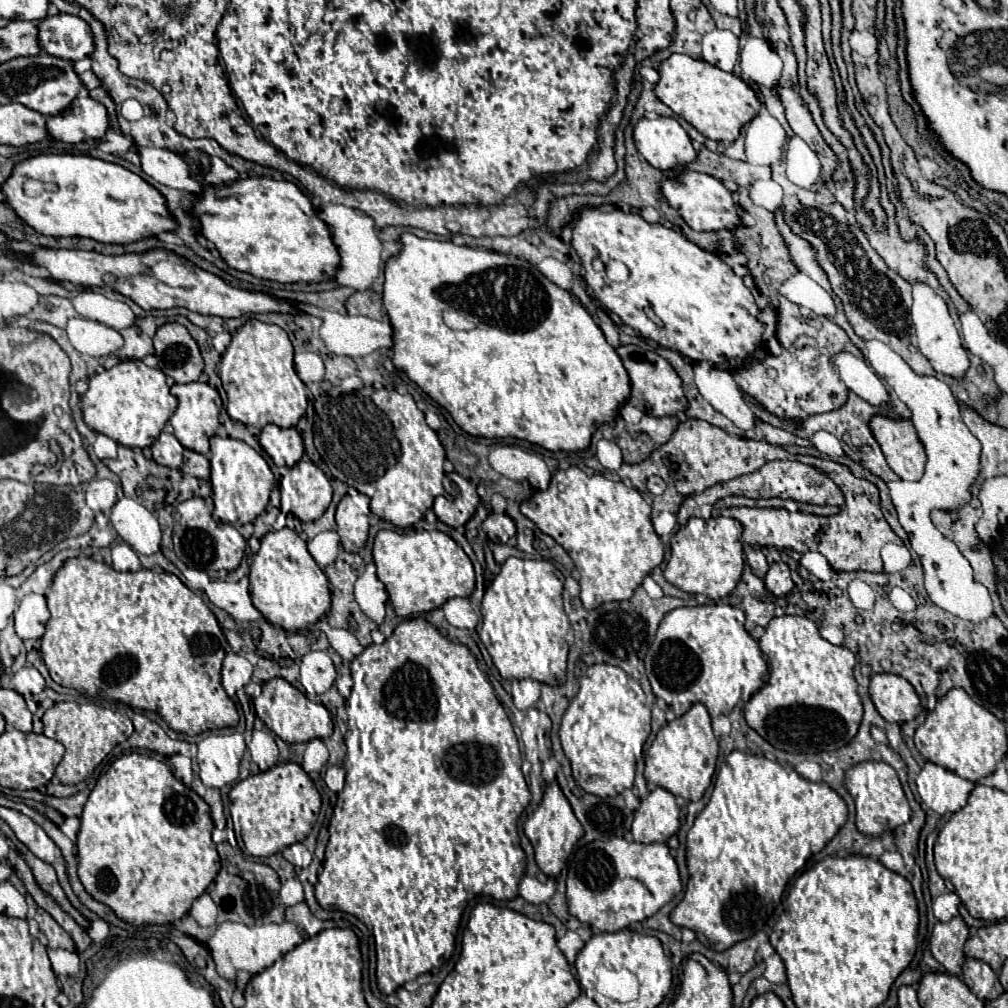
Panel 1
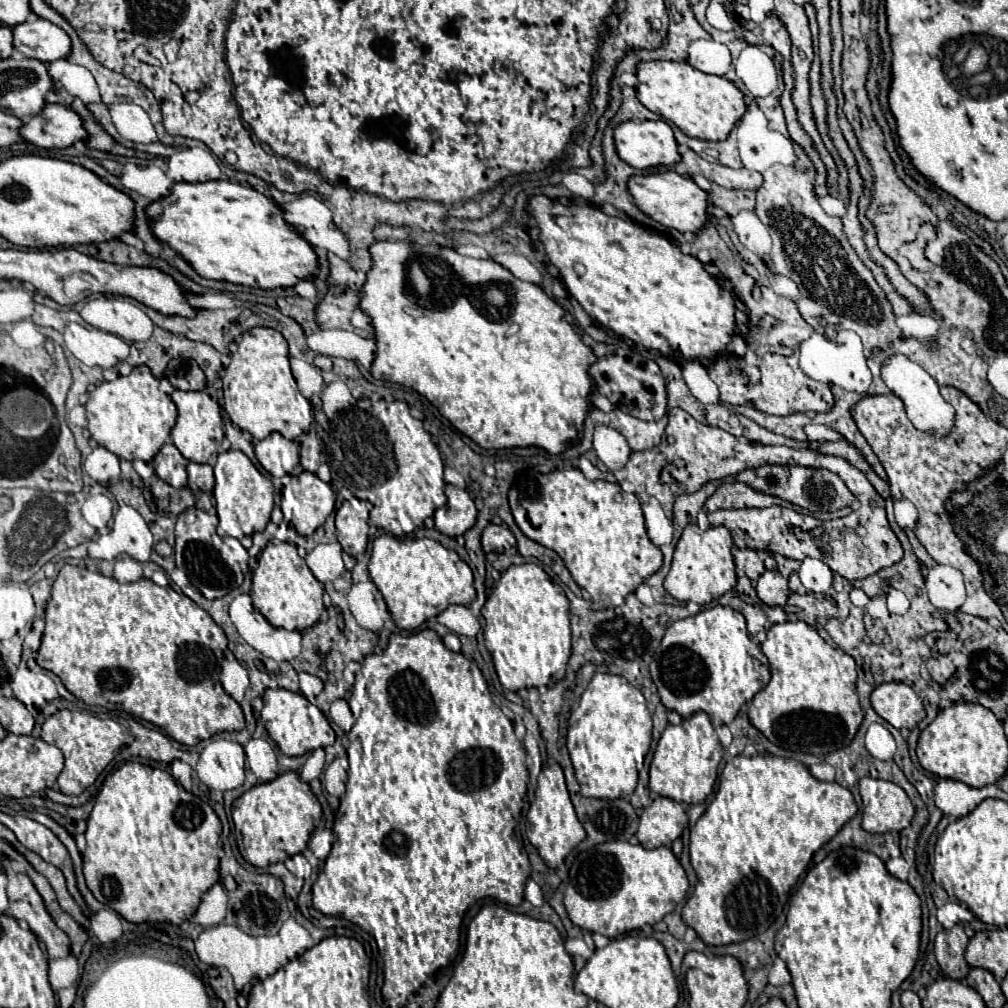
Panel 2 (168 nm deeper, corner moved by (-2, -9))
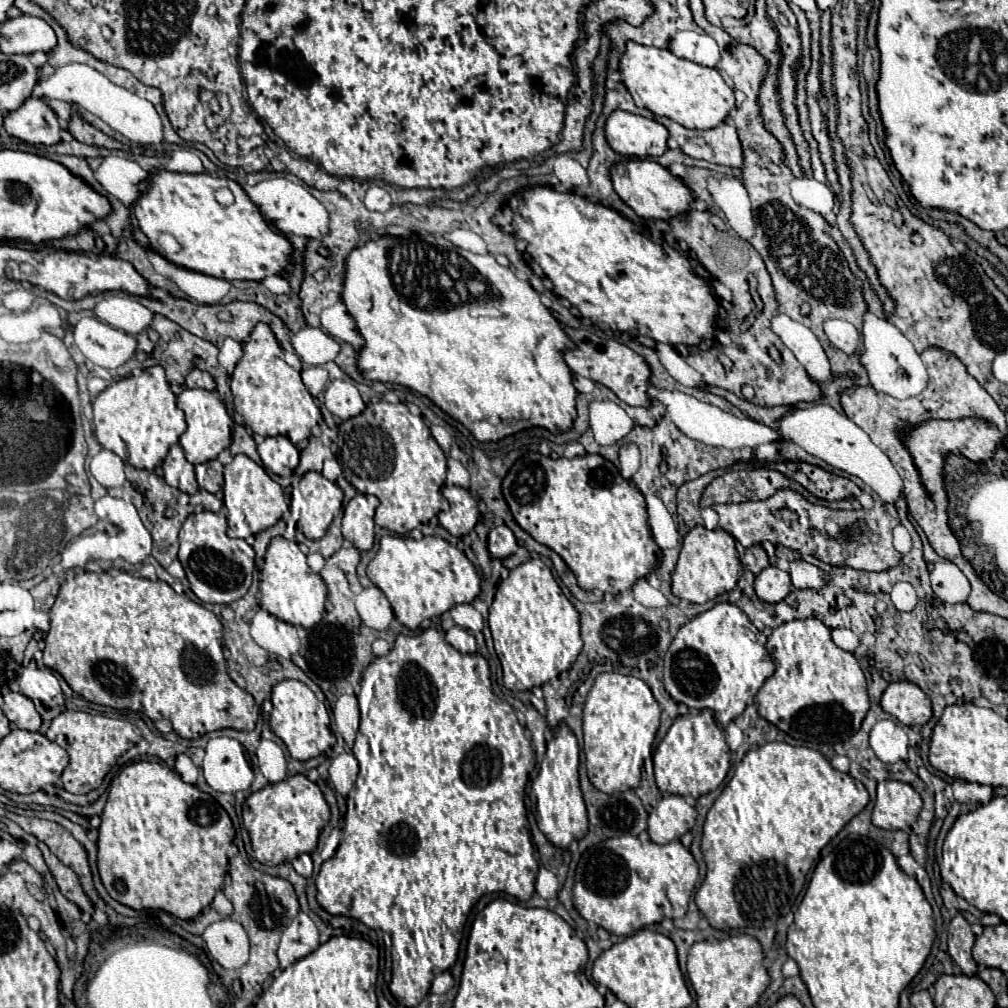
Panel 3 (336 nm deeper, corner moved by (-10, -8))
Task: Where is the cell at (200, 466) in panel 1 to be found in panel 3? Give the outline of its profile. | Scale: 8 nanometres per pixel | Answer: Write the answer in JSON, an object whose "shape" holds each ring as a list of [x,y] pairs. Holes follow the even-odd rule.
{"shape":[[[217,460],[205,462],[205,464],[197,464],[195,472],[197,472],[197,482],[199,488],[211,492],[211,494],[219,494],[223,488],[223,466]]]}

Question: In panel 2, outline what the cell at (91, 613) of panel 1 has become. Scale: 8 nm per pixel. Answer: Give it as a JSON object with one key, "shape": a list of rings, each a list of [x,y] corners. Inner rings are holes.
{"shape":[[[63,565],[45,611],[45,631],[37,651],[37,663],[53,671],[77,699],[89,701],[99,695],[121,711],[161,727],[177,743],[197,745],[215,733],[241,731],[245,727],[239,703],[219,683],[225,649],[225,631],[187,595],[171,587],[159,587],[149,579],[121,585],[113,577],[91,573],[87,567]]]}

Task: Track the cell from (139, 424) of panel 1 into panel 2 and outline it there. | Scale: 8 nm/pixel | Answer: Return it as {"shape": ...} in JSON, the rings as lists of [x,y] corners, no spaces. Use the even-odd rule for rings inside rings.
{"shape":[[[139,365],[127,377],[115,381],[103,381],[89,393],[85,405],[91,437],[111,453],[127,461],[151,461],[163,443],[169,441],[169,433],[177,421],[177,407],[167,393],[159,389],[159,379],[153,377],[147,365]]]}

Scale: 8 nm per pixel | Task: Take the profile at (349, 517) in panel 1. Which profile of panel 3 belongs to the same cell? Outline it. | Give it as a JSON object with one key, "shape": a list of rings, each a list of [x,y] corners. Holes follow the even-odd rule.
{"shape":[[[357,494],[343,510],[343,538],[359,550],[371,550],[374,545],[374,514],[380,502],[373,495]]]}

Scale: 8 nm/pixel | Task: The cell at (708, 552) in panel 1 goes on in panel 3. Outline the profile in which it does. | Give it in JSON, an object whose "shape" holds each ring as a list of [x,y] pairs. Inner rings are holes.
{"shape":[[[695,526],[683,538],[681,554],[671,574],[671,590],[677,598],[689,600],[693,604],[705,604],[715,596],[735,588],[739,580],[739,568],[741,568],[741,562],[731,534],[727,534],[723,528],[707,530],[705,526]]]}

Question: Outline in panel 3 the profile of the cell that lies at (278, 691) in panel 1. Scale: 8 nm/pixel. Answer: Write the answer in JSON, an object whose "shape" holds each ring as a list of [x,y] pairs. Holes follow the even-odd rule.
{"shape":[[[283,680],[273,688],[271,694],[273,712],[270,712],[269,726],[271,730],[285,742],[293,760],[311,760],[319,754],[325,754],[335,746],[335,734],[331,732],[329,714],[323,702],[315,698],[315,694],[299,680]]]}

